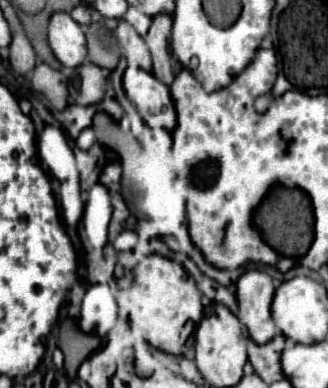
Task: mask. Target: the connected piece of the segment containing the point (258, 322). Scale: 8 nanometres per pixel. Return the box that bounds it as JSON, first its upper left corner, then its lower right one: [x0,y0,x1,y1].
[235,269,277,343]

